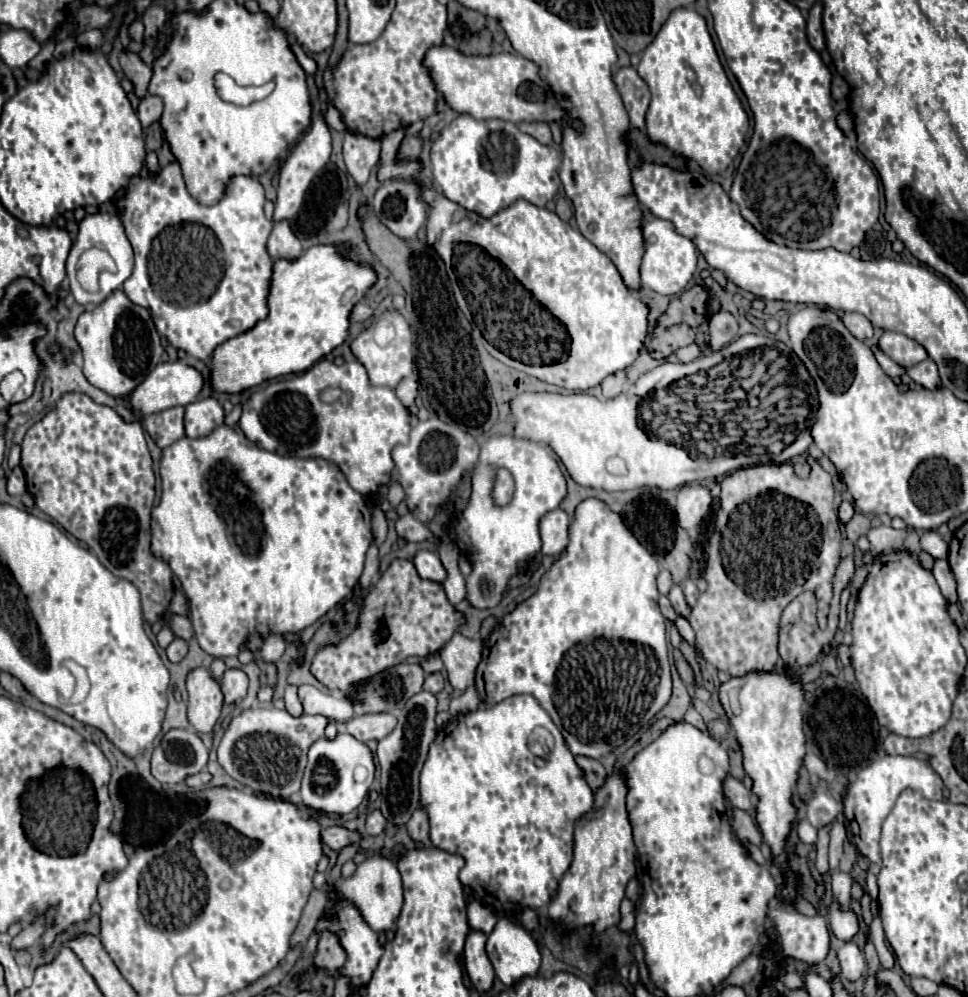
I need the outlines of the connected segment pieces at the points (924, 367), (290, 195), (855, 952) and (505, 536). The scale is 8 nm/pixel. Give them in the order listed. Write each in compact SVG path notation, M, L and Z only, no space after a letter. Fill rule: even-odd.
M926 359L918 365L912 365L906 369L906 375L922 385L924 389L938 389L940 387L940 375L938 375L938 369L936 369L936 363L932 359Z
M320 115L316 121L312 121L310 129L306 131L306 135L302 135L302 139L296 143L296 147L292 149L292 153L288 155L286 163L280 169L280 185L278 185L274 221L292 219L300 211L300 207L304 203L304 195L306 195L312 179L316 177L316 173L320 173L320 169L324 169L330 155L332 155L332 137L330 137L330 129L328 129L326 121Z
M854 941L844 943L844 947L838 951L838 961L840 961L840 967L842 967L842 977L848 979L848 981L860 979L866 971L864 953Z
M492 435L480 443L480 457L472 473L472 493L454 525L454 539L472 563L472 573L466 577L466 601L474 609L492 609L500 605L508 591L508 581L514 575L524 573L528 561L540 553L540 519L552 509L558 509L564 497L566 477L548 447L516 435ZM502 467L514 477L512 501L504 507L496 505L492 497L496 473ZM482 581L492 585L490 595L482 595Z

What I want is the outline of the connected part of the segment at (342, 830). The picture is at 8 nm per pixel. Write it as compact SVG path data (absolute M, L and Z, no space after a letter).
M330 827L330 829L324 829L322 831L322 841L324 845L328 845L330 849L334 851L340 851L348 845L354 845L354 843L360 843L366 835L360 833L360 831L350 831L346 827Z

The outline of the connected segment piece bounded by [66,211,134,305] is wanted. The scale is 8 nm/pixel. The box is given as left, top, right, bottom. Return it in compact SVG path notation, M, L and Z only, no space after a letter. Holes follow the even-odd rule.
M108 211L104 213L96 213L96 215L86 215L80 223L80 231L78 231L78 239L76 243L72 245L70 249L70 255L68 255L68 263L66 263L66 271L68 271L68 279L70 279L70 291L72 291L72 297L82 303L82 305L100 305L106 297L110 297L116 289L120 289L124 285L124 281L132 275L132 269L134 269L134 253L132 253L132 245L124 233L124 225L120 221L118 215L112 215ZM90 247L98 247L98 249L106 249L110 253L110 257L116 261L116 273L102 273L100 275L100 293L88 293L82 289L82 285L78 283L76 279L76 265L78 265L78 259L80 255L90 249Z

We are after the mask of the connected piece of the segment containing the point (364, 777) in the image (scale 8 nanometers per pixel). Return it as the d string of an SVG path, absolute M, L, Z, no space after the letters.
M338 733L334 741L320 737L308 751L308 765L302 777L302 801L310 809L346 815L362 805L374 779L372 751L348 733Z

